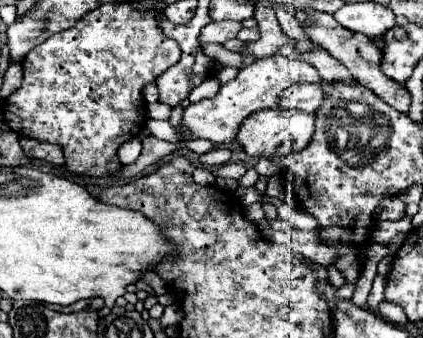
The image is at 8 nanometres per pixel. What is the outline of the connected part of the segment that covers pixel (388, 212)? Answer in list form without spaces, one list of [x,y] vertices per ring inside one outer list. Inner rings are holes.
[[[397,196],[383,199],[376,209],[376,220],[397,221],[405,216],[406,204]]]

